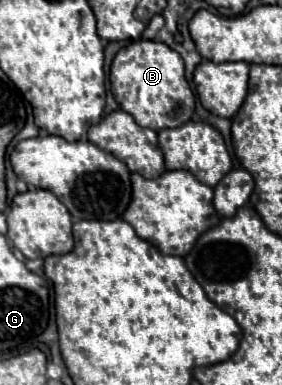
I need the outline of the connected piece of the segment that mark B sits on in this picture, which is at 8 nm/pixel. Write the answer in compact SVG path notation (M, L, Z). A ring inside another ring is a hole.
M135 40L123 46L111 64L111 92L117 104L129 112L135 122L143 128L155 132L163 128L175 128L187 122L195 110L195 96L185 80L183 58L163 42L153 40ZM177 108L177 116L173 116Z

